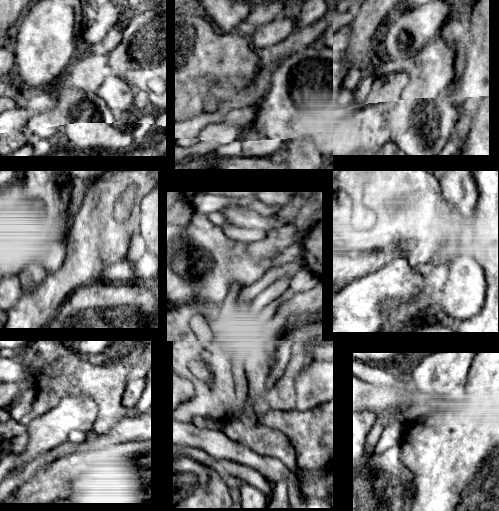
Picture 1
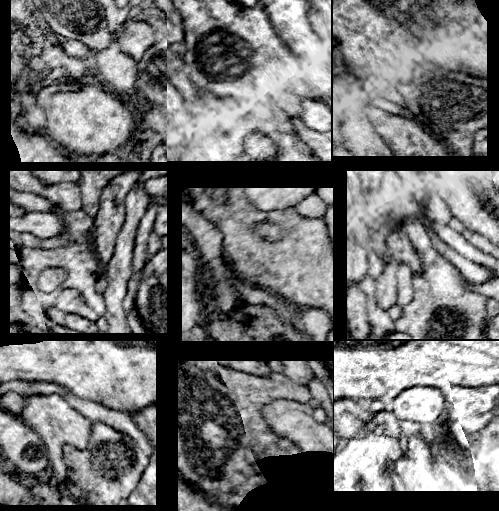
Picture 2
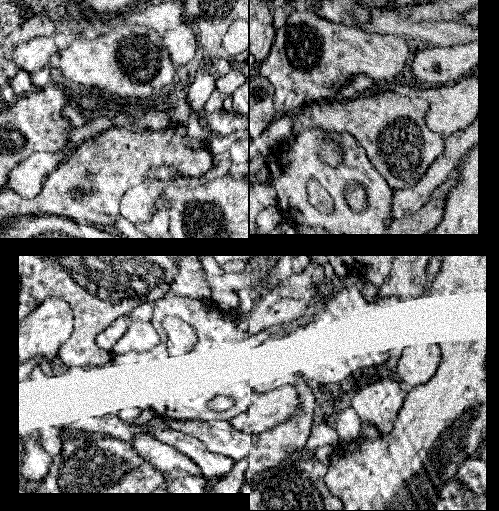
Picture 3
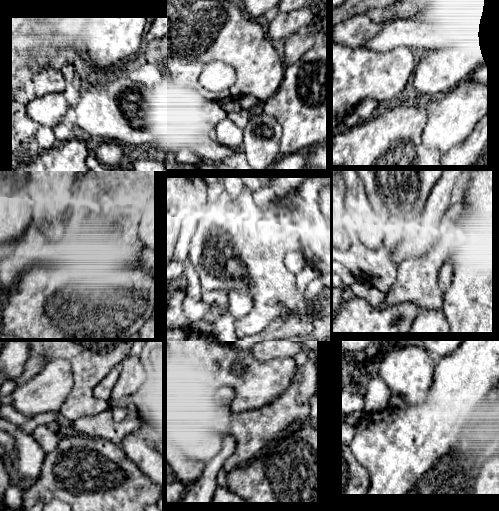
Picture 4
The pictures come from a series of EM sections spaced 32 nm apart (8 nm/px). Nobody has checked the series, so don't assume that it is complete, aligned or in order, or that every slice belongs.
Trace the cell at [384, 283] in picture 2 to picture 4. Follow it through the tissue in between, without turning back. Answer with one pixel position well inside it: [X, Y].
[233, 185]

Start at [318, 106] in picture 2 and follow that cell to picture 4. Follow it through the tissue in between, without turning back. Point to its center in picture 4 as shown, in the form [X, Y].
[229, 134]

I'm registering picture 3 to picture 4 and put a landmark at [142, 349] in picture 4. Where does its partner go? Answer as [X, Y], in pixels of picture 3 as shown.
[155, 313]

